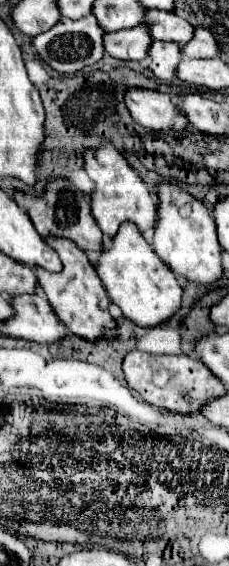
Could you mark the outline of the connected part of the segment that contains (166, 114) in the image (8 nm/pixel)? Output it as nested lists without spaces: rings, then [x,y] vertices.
[[[129,87],[125,91],[125,105],[131,117],[153,131],[167,131],[167,129],[185,129],[189,127],[185,115],[171,103],[171,95]]]

